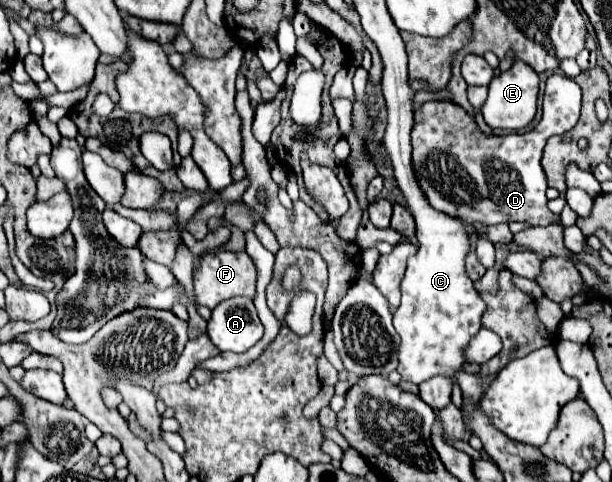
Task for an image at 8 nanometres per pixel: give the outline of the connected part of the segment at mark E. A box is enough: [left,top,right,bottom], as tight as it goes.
[482,62,538,130]

